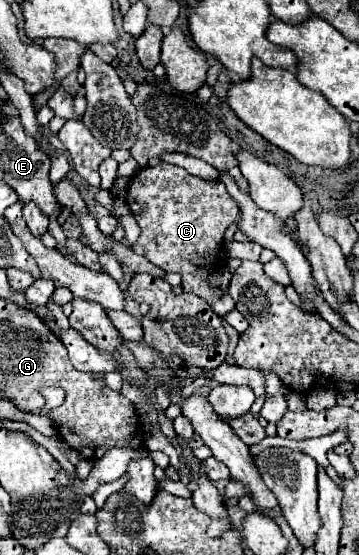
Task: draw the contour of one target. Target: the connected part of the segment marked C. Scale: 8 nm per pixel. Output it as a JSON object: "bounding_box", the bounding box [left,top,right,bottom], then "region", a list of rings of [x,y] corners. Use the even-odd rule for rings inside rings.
{"bounding_box":[126,163,238,317],"region":[[[170,163],[138,169],[130,179],[126,203],[140,225],[140,237],[132,251],[146,257],[164,271],[182,275],[182,289],[208,301],[220,317],[226,317],[234,303],[228,295],[216,297],[216,291],[206,283],[206,277],[222,269],[218,251],[224,245],[224,231],[236,221],[238,207],[228,195],[222,181],[204,181],[190,175],[186,169]]]}

